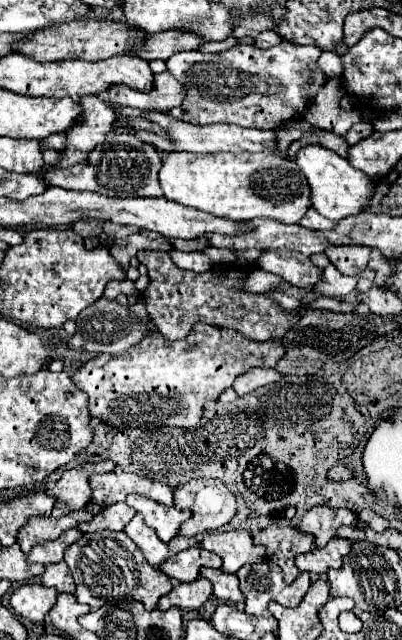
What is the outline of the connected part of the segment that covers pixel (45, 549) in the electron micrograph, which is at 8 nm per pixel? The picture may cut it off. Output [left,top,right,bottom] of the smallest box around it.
[28,529,82,565]

